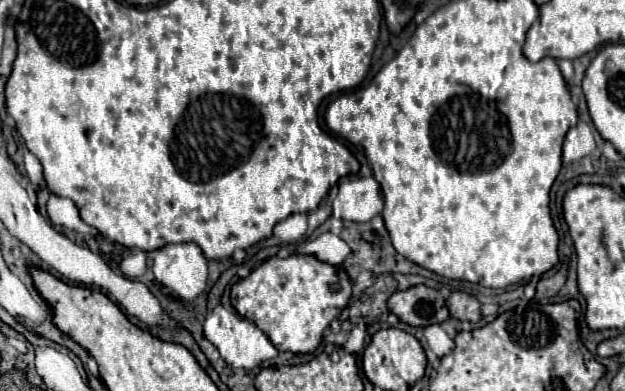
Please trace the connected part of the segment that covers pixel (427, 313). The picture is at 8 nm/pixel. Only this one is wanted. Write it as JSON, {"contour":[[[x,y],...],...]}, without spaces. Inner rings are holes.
{"contour":[[[414,285],[406,291],[396,291],[388,299],[388,309],[398,315],[402,323],[412,327],[428,327],[432,323],[442,323],[448,319],[448,309],[444,297],[426,285]]]}

